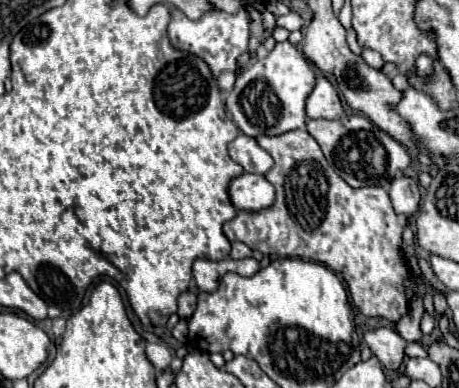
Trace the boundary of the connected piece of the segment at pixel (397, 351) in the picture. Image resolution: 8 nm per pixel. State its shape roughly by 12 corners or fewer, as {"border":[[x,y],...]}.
{"border":[[394,328],[364,332],[364,342],[388,370],[404,360],[406,340]]}

